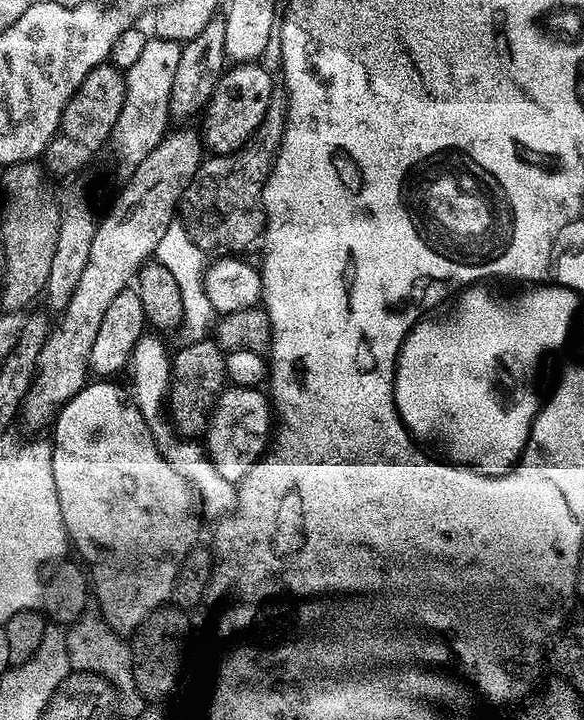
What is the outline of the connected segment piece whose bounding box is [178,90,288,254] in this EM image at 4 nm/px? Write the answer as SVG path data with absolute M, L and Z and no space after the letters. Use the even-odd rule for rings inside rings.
M280 90L273 91L270 102L266 106L266 114L260 125L254 130L252 137L236 152L209 155L201 163L192 181L186 186L186 190L180 199L178 216L184 227L187 228L193 242L199 248L204 249L205 253L240 254L243 253L243 248L250 247L255 240L257 243L263 237L264 199L262 198L262 190L264 189L264 183L268 181L268 175L272 173L272 162L276 152L280 149L287 113L287 95Z

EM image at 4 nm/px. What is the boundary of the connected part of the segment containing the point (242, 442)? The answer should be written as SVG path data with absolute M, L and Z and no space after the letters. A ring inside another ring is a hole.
M228 386L215 397L211 406L206 427L206 435L208 434L206 455L218 470L218 474L222 474L222 478L238 482L249 466L265 453L264 446L267 442L269 445L274 412L270 407L269 397L260 391L259 387ZM268 427L270 427L269 432Z

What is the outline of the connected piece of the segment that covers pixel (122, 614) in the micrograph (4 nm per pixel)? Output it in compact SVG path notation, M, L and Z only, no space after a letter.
M96 378L91 382L85 383L85 386L82 390L78 390L76 394L66 403L64 403L63 408L60 409L59 414L57 414L54 423L51 425L50 433L52 432L52 436L50 435L50 443L53 450L53 470L54 470L54 485L58 494L58 505L62 506L62 522L66 526L66 530L68 531L68 538L71 544L71 547L76 548L76 552L81 556L82 559L85 560L83 563L86 565L87 575L90 577L90 588L94 593L94 600L100 605L98 605L98 610L100 614L102 614L104 621L113 629L116 630L117 633L124 634L123 632L129 632L129 634L135 633L137 629L139 629L140 625L144 623L145 620L148 619L149 616L152 615L153 612L165 607L173 599L175 590L176 590L176 579L178 578L178 574L180 573L180 567L184 564L184 560L188 557L188 553L193 551L197 547L196 539L200 536L200 520L202 521L202 508L198 503L198 492L194 487L192 480L188 478L187 475L177 465L173 464L171 460L168 459L167 455L162 451L161 445L160 448L156 445L156 440L152 437L152 431L154 431L153 425L148 424L146 422L146 418L142 414L142 410L138 410L138 406L136 405L135 400L132 399L129 389L127 387L119 388L116 384L111 384L112 380L108 378Z

